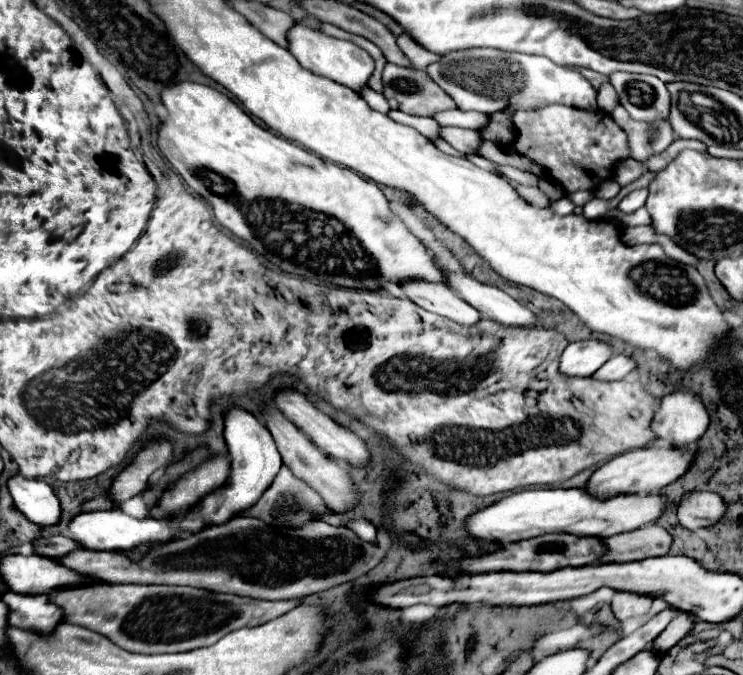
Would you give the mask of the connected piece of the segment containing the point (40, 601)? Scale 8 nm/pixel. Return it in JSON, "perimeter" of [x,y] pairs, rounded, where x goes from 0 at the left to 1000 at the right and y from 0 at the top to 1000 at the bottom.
{"perimeter":[[[4,877],[1,889],[12,901],[9,921],[23,930],[47,933],[55,939],[71,936],[71,930],[82,921],[82,901],[66,892],[63,880],[20,880]]]}

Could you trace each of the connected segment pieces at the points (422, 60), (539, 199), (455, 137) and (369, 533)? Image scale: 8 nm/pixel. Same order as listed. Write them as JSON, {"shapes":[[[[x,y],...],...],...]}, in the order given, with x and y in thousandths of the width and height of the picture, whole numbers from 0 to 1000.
{"shapes":[[[[540,50],[540,53],[534,53],[534,68],[542,74],[542,80],[556,92],[556,98],[559,101],[564,101],[564,104],[572,104],[580,92],[585,92],[585,89],[591,89],[594,83],[588,83],[588,80],[583,80],[583,77],[575,77],[572,71],[567,71],[564,65],[559,65],[550,53],[545,53],[545,50]]],[[[696,276],[696,284],[699,284],[699,290],[707,296],[707,299],[712,299],[715,305],[720,305],[720,308],[736,308],[742,299],[739,299],[739,293],[725,281],[725,279],[715,279],[715,276]]],[[[594,187],[591,190],[591,204],[604,210],[612,222],[623,228],[639,228],[647,204],[642,193],[629,193],[629,190],[610,190],[610,187]]],[[[483,767],[483,770],[478,770],[478,773],[470,773],[470,782],[472,782],[486,800],[491,800],[491,803],[505,803],[505,800],[507,800],[507,779],[499,776],[497,770]]]]}

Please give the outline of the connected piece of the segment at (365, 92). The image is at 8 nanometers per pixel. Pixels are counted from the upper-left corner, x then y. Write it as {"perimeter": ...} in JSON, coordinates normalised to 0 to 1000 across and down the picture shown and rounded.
{"perimeter":[[[489,127],[489,130],[483,133],[483,139],[494,148],[494,154],[497,154],[502,163],[510,163],[510,166],[515,166],[515,169],[524,166],[524,154],[521,154],[521,148],[513,142],[513,136],[505,136],[505,133],[499,133],[497,127]]]}

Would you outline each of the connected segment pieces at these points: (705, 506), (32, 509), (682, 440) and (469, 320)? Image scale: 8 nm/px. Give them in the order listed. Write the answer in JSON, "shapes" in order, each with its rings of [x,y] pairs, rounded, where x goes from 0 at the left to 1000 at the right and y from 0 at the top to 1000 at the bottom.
{"shapes":[[[[927,729],[914,747],[914,773],[935,788],[962,779],[976,756],[976,741],[962,729]]],[[[20,702],[9,711],[9,723],[20,750],[50,779],[71,779],[79,773],[79,741],[69,720],[63,720],[58,711],[39,711]]],[[[906,581],[890,590],[876,631],[884,649],[919,661],[938,655],[946,646],[954,631],[954,616],[946,596],[930,581]]],[[[548,415],[548,421],[537,421],[537,427],[561,453],[585,462],[591,468],[607,471],[618,480],[634,483],[647,474],[647,465],[639,456],[634,456],[626,444],[620,444],[599,421],[580,421],[575,415]]]]}

